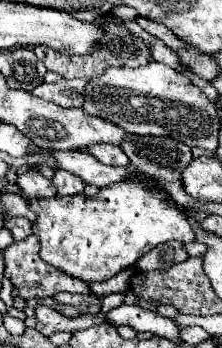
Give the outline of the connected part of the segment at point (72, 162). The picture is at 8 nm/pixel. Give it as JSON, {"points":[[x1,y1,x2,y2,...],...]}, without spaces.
{"points":[[48,151,54,155,60,169,66,169,74,175,78,175,84,183,90,183,94,187,106,187,110,183,122,181,132,175,128,167,110,167,94,159,90,153,80,151]]}

